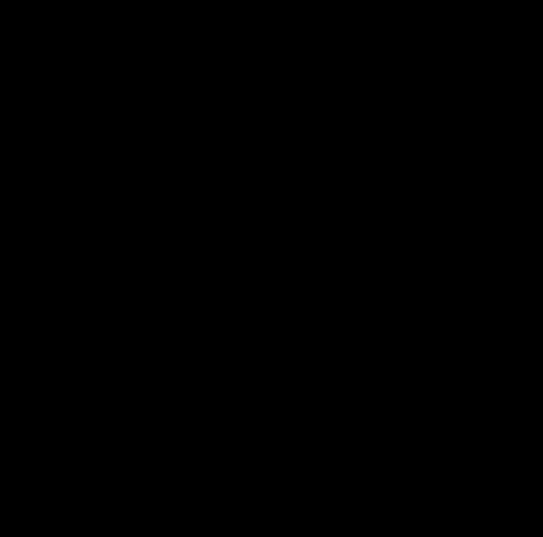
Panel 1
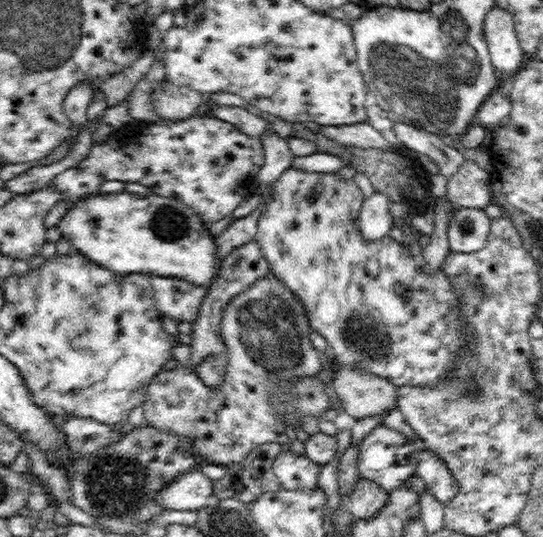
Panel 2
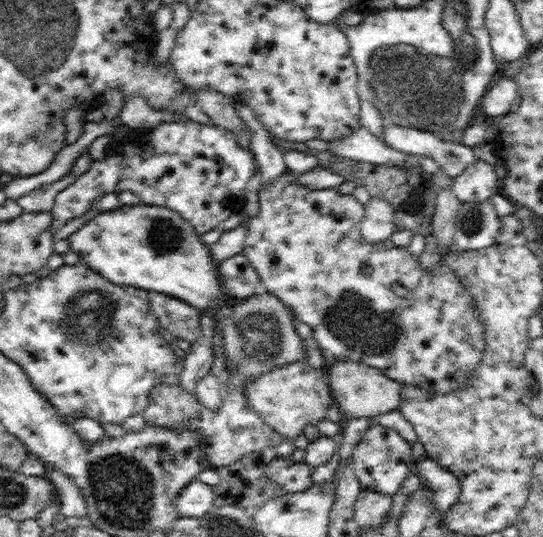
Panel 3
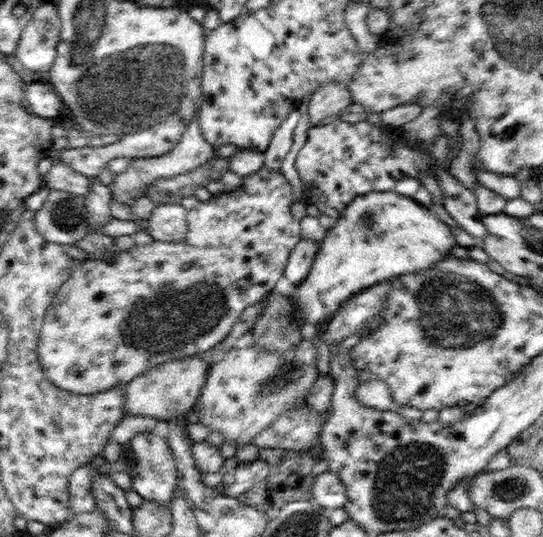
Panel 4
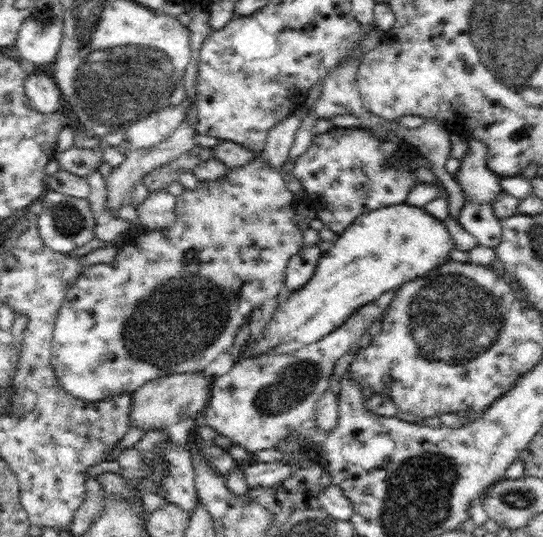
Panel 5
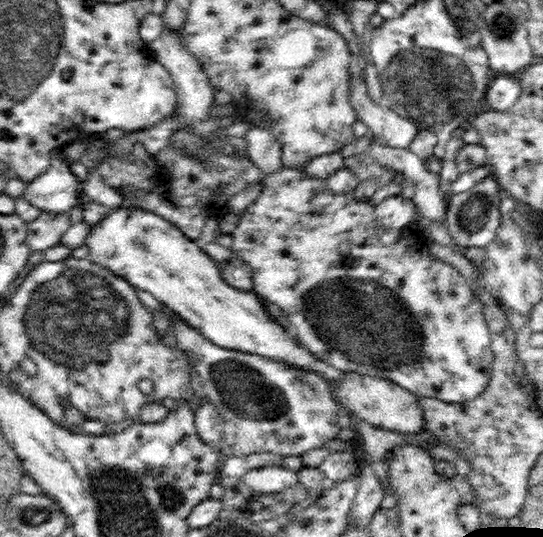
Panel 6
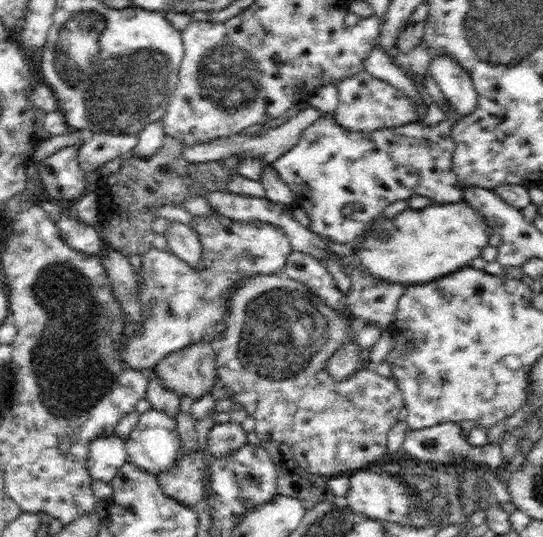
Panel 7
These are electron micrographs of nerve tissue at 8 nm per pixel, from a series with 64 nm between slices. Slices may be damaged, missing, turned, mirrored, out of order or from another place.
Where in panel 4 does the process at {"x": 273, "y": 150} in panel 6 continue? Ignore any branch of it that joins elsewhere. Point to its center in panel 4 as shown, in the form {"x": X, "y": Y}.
{"x": 279, "y": 145}

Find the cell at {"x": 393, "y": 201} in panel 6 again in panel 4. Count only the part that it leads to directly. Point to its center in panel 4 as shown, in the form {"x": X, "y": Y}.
{"x": 166, "y": 225}

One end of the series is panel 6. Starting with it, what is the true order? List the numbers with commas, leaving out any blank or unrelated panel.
6, 5, 4, 3, 2, 7

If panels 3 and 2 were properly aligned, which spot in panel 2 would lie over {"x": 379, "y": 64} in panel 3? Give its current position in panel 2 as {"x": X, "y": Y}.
{"x": 379, "y": 59}

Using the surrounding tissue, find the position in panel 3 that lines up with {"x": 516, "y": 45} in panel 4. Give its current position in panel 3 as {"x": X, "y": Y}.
{"x": 44, "y": 58}

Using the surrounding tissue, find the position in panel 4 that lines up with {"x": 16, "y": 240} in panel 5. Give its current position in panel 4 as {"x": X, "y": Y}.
{"x": 10, "y": 233}

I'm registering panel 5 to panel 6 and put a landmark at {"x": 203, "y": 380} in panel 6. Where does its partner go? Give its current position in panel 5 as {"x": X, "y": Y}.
{"x": 330, "y": 377}

